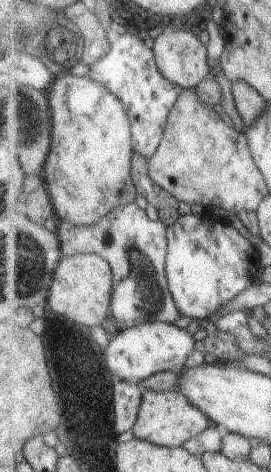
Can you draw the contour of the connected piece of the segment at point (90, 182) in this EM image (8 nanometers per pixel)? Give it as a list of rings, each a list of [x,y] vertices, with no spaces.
[[[64,75],[66,77],[59,78],[52,87],[50,97],[55,113],[54,151],[44,179],[62,220],[77,226],[96,225],[118,207],[136,203],[141,195],[134,179],[134,124],[127,104],[108,85],[89,75]]]

